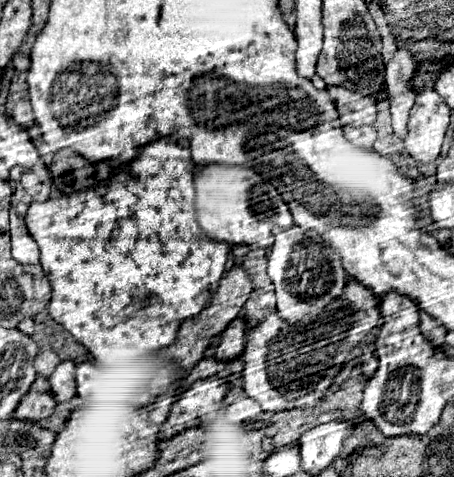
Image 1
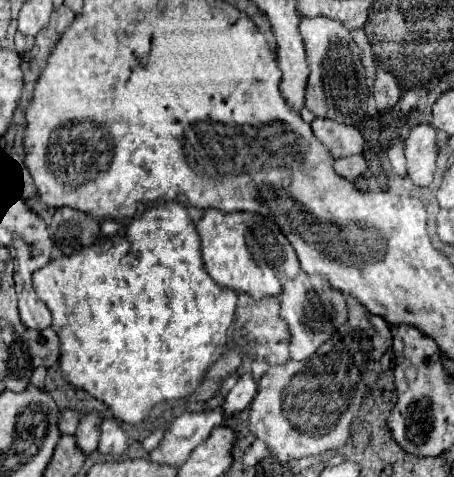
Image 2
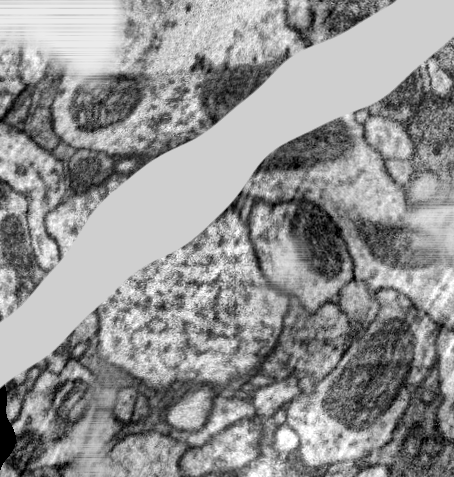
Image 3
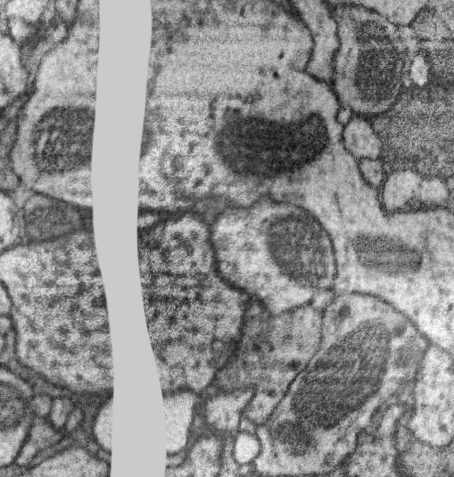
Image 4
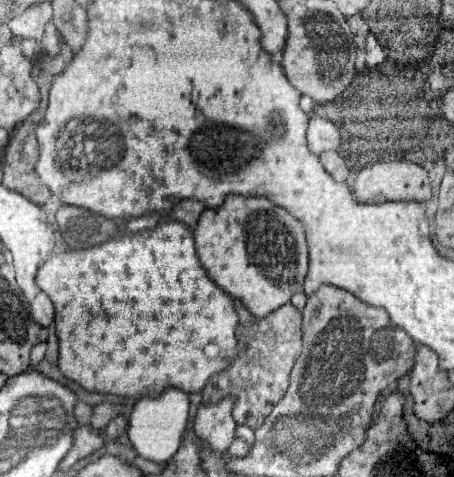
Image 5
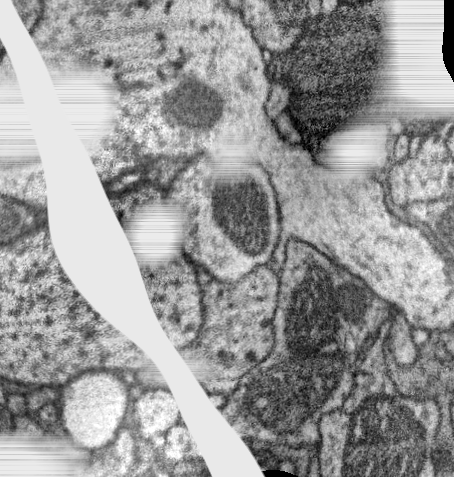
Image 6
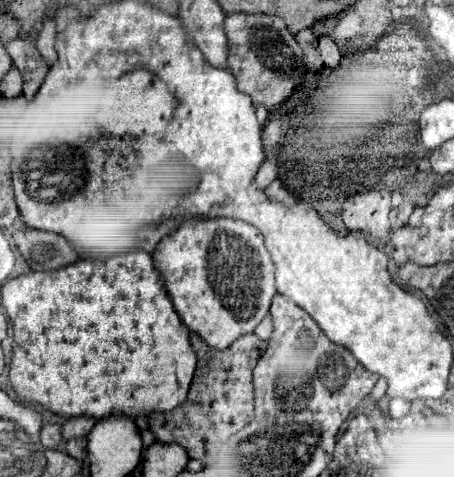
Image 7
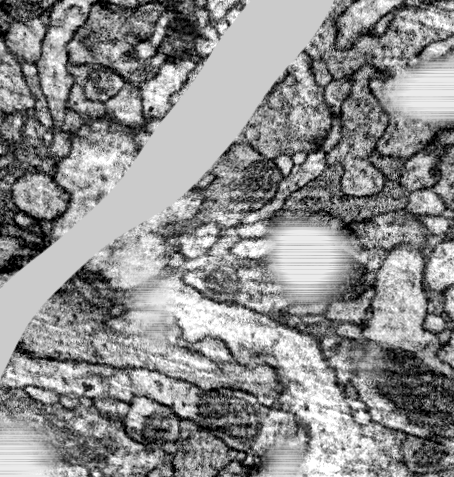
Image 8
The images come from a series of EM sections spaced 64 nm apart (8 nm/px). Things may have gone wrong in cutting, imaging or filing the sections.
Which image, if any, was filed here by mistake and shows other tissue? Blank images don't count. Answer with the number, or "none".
8

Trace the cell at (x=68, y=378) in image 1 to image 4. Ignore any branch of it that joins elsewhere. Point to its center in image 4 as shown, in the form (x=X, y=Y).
(x=57, y=418)

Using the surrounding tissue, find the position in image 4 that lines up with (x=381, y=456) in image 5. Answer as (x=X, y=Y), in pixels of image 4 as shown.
(x=380, y=465)

